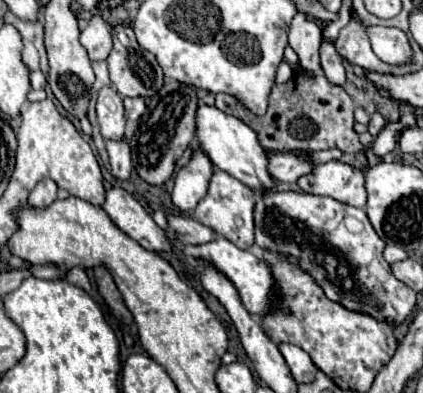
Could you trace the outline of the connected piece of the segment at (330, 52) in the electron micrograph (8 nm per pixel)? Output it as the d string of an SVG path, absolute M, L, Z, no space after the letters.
M321 43L321 67L331 85L345 85L345 67L331 43Z

